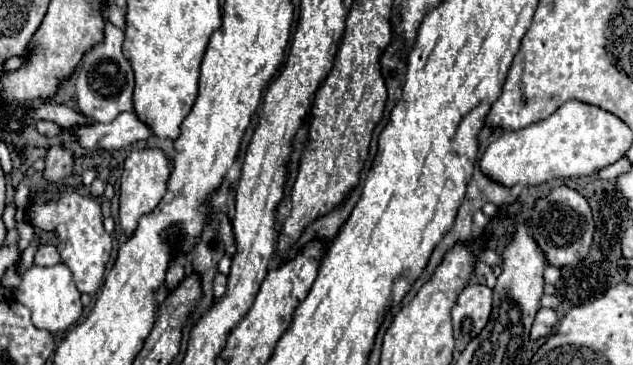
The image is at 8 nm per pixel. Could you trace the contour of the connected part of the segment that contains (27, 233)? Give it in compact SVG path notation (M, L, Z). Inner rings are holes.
M17 223L16 229L19 233L18 247L21 253L25 250L27 246L31 243L34 238L34 228L27 223Z

